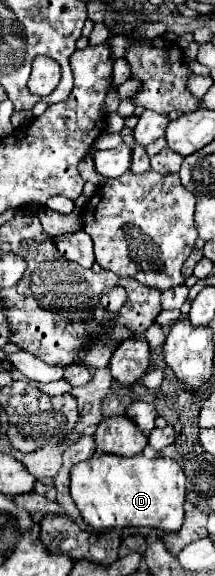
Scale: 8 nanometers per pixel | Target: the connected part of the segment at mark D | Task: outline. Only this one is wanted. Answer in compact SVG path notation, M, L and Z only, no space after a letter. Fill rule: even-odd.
M113 454L93 456L71 468L69 488L83 520L95 530L113 530L123 526L177 530L183 522L185 474L171 458L145 458L143 454L135 454L133 458Z

